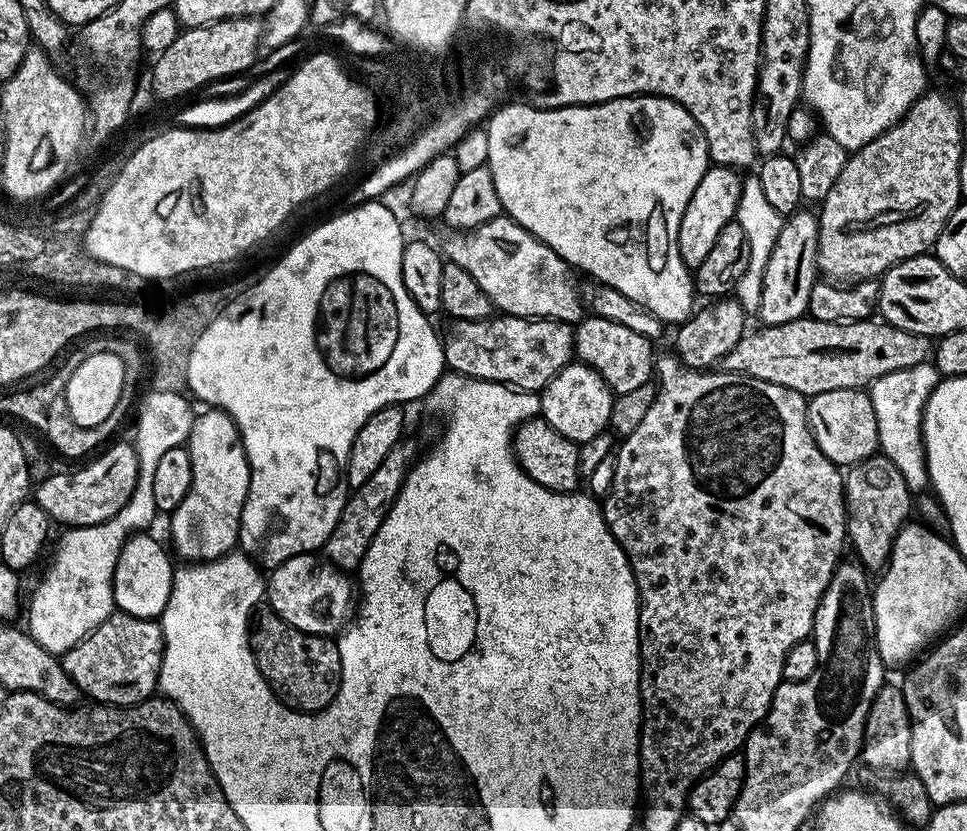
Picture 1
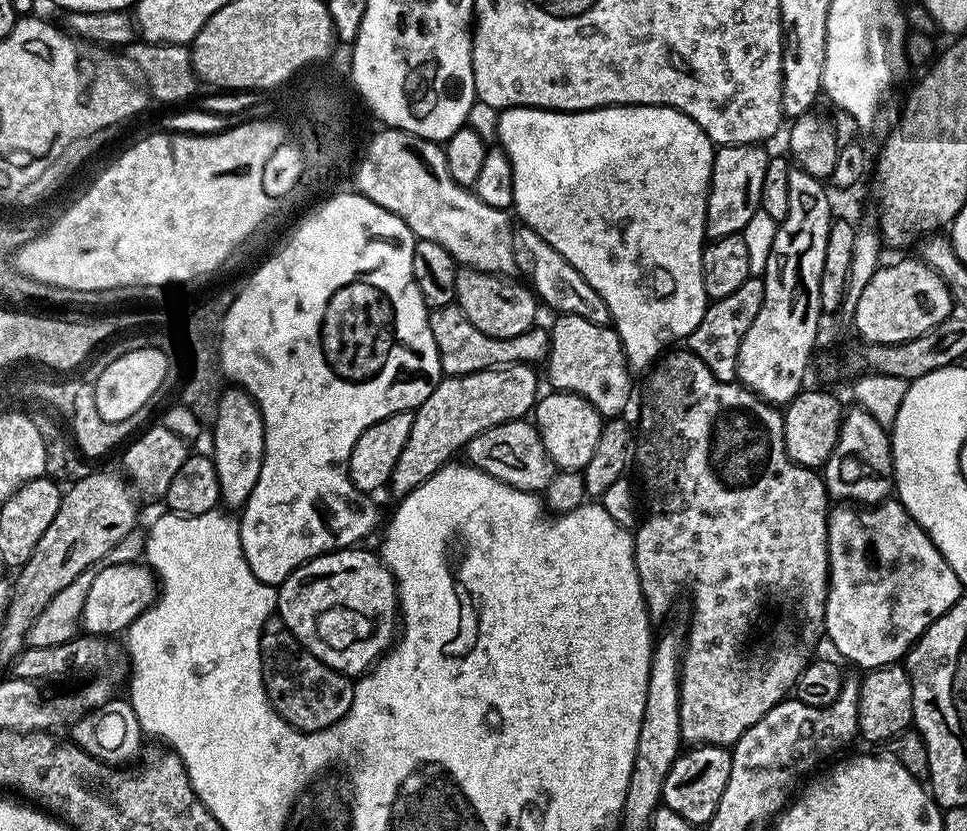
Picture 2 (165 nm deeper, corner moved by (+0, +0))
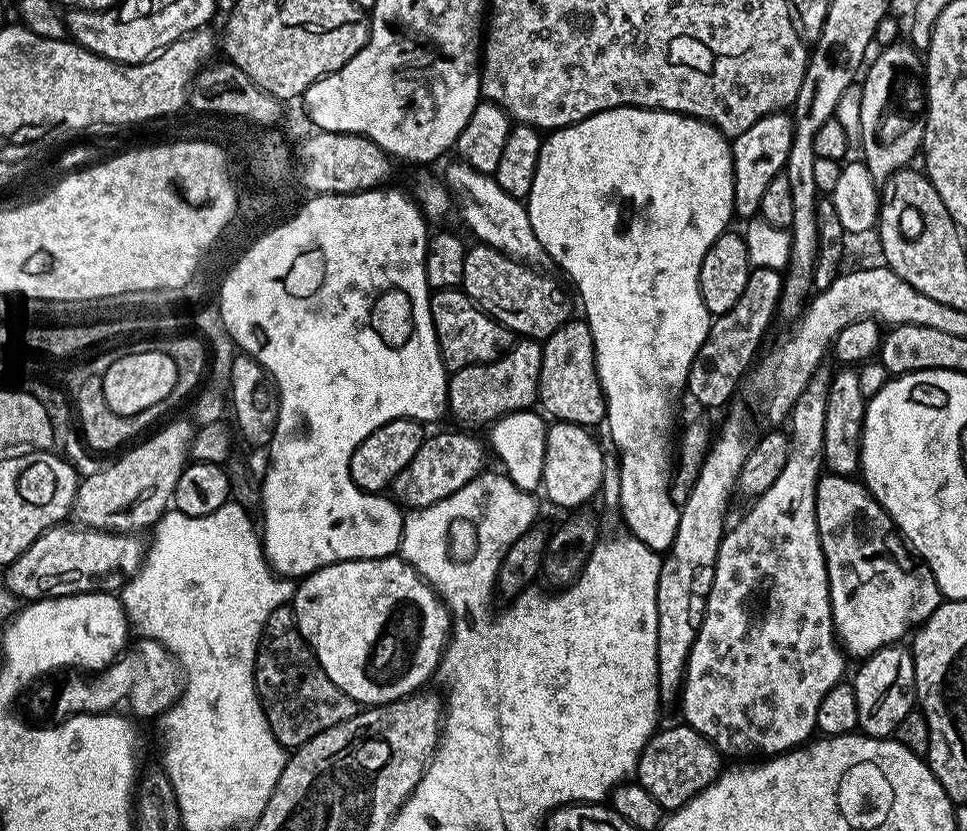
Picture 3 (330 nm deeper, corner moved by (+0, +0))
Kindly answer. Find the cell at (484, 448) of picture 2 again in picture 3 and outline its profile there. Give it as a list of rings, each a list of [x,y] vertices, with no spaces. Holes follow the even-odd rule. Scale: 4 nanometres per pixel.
[[[456,431],[460,432],[436,432],[433,436],[431,433],[422,442],[418,454],[410,458],[410,466],[406,466],[406,470],[402,470],[402,474],[398,474],[391,482],[390,492],[397,504],[408,510],[434,506],[442,502],[442,498],[450,498],[450,494],[462,490],[462,486],[485,471],[485,441],[481,437],[480,441],[478,437],[471,436],[468,433],[471,431]]]

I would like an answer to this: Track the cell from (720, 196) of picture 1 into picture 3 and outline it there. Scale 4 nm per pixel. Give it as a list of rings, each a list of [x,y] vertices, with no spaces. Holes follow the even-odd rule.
[[[787,111],[775,112],[766,118],[758,118],[746,134],[738,134],[732,145],[732,211],[737,217],[752,218],[762,206],[762,194],[770,186],[770,178],[781,175],[790,154],[792,141],[792,117]]]

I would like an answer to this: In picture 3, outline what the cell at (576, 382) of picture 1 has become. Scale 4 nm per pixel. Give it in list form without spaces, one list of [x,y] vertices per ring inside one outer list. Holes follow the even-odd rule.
[[[565,420],[547,425],[544,443],[544,479],[542,492],[552,504],[576,510],[589,503],[588,499],[600,488],[604,480],[604,452],[589,429]]]

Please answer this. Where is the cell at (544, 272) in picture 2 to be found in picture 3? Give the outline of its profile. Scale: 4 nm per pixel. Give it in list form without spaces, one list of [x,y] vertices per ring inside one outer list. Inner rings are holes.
[[[455,162],[448,164],[442,171],[442,179],[448,191],[454,197],[458,216],[464,219],[464,224],[476,235],[481,244],[505,252],[515,260],[525,261],[533,266],[544,266],[549,263],[542,242],[534,234],[534,226],[530,226],[527,207],[521,201],[515,200],[502,186],[498,186],[495,175],[474,170],[469,164]]]

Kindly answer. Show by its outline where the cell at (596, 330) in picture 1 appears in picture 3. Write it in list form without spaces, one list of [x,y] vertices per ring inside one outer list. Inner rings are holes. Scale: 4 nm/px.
[[[583,319],[568,320],[543,341],[538,404],[556,422],[565,420],[589,430],[595,429],[595,424],[605,423],[606,402],[596,373],[594,338],[590,326]]]

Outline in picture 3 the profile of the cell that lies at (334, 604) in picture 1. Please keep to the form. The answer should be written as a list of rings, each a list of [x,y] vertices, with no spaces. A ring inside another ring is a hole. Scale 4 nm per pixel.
[[[396,554],[383,556],[377,560],[347,560],[346,562],[338,562],[325,568],[319,568],[316,572],[303,577],[296,584],[296,593],[292,595],[290,607],[292,613],[296,615],[296,625],[302,634],[302,638],[312,648],[312,653],[318,658],[322,670],[326,670],[330,682],[334,682],[334,686],[338,686],[343,692],[350,694],[350,698],[354,698],[357,705],[360,706],[392,704],[396,700],[403,700],[405,696],[419,693],[423,689],[420,687],[431,676],[433,679],[437,675],[440,667],[440,657],[444,654],[444,647],[448,645],[453,621],[452,617],[448,615],[448,607],[437,596],[436,591],[432,589],[432,585],[423,580],[407,560]]]

